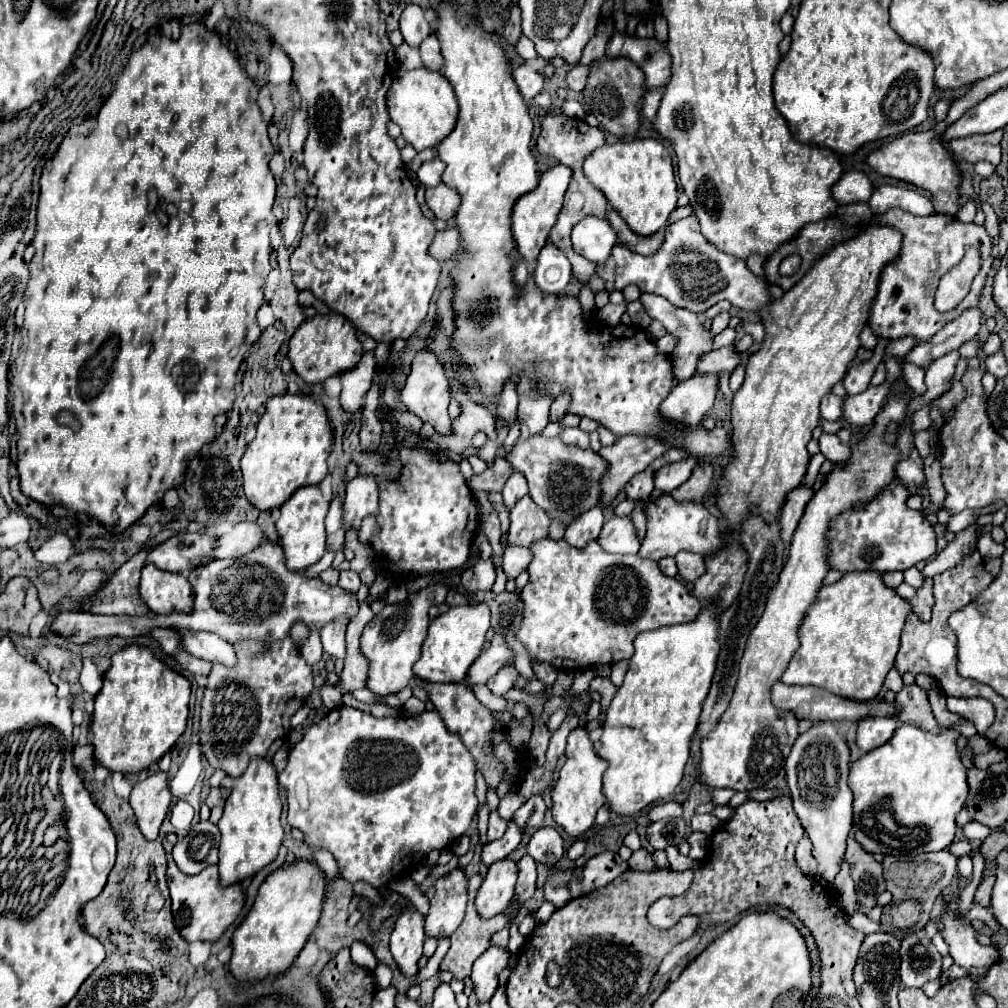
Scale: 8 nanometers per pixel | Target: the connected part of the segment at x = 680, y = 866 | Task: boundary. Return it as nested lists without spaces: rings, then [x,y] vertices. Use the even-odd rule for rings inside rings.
[[[666,848],[666,856],[668,856],[668,862],[672,866],[672,870],[688,870],[688,868],[694,868],[694,866],[700,866],[704,860],[692,860],[690,856],[682,856],[678,852],[678,848]]]

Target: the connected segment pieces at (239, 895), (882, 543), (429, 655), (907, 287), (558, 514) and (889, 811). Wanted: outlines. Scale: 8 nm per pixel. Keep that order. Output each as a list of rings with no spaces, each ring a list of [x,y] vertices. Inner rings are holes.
[[[166,834],[164,838],[164,848],[168,856],[168,888],[170,888],[170,898],[172,898],[172,914],[174,914],[174,924],[180,930],[180,934],[186,940],[218,940],[222,932],[238,918],[246,894],[242,884],[232,884],[222,888],[220,886],[220,876],[218,876],[218,866],[210,866],[202,870],[196,876],[188,876],[178,870],[176,862],[172,860],[172,848],[176,844],[176,834]]]
[[[894,480],[866,508],[848,510],[832,520],[830,528],[830,568],[842,572],[854,570],[908,570],[920,560],[930,560],[936,554],[936,534],[922,512],[906,506],[908,490]]]
[[[484,602],[466,606],[454,606],[434,618],[428,626],[426,640],[422,644],[422,656],[414,664],[414,676],[428,682],[462,682],[466,670],[482,650],[486,632],[490,628],[490,608]]]
[[[890,208],[886,214],[874,216],[870,224],[886,224],[886,226],[896,228],[902,234],[900,254],[882,268],[880,278],[878,278],[878,292],[870,306],[868,324],[876,336],[894,340],[894,338],[912,334],[918,342],[926,342],[948,320],[954,320],[960,312],[978,304],[978,296],[982,292],[986,272],[992,266],[992,256],[990,256],[992,242],[982,226],[964,224],[964,222],[958,222],[956,218],[944,216],[944,214],[916,216],[916,214],[910,214],[900,208]],[[966,246],[976,246],[980,250],[982,268],[974,276],[968,296],[954,310],[950,310],[950,314],[940,314],[934,308],[934,292],[936,292],[938,280],[942,274],[946,274],[948,270],[952,270],[954,266],[960,264],[960,260],[964,258]]]
[[[542,434],[530,438],[518,438],[508,454],[500,454],[504,460],[512,464],[512,468],[520,470],[530,486],[532,500],[552,518],[564,524],[574,522],[586,510],[600,506],[602,488],[600,482],[608,472],[606,460],[594,450],[582,450],[570,444],[564,444],[560,436],[546,438]]]
[[[902,724],[880,748],[860,756],[850,766],[854,792],[854,836],[868,852],[916,856],[952,844],[956,814],[966,802],[966,766],[958,750],[960,732],[942,728],[938,734],[918,724]]]

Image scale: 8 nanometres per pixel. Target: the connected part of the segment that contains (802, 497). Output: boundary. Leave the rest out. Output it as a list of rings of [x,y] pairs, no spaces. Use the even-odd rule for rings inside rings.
[[[800,484],[798,488],[794,488],[792,492],[788,492],[788,496],[786,496],[786,502],[784,502],[784,506],[782,506],[782,516],[780,516],[780,524],[782,524],[782,532],[784,532],[784,540],[788,540],[788,544],[790,544],[790,538],[792,538],[792,532],[796,530],[796,524],[798,524],[798,520],[800,520],[800,516],[804,514],[804,506],[808,504],[808,500],[812,498],[812,494],[814,494],[814,488],[812,486],[806,486],[806,484]]]

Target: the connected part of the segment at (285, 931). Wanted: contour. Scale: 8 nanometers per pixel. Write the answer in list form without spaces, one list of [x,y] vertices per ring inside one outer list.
[[[294,860],[292,864],[274,870],[260,886],[252,910],[232,936],[234,954],[230,972],[238,980],[266,978],[268,974],[286,972],[322,916],[326,900],[324,892],[326,876],[320,866],[310,860]]]

